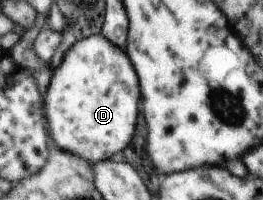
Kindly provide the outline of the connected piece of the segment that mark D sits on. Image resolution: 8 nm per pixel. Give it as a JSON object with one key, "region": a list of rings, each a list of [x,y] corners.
{"region":[[[101,34],[76,40],[65,54],[63,61],[52,70],[52,81],[45,93],[45,117],[48,117],[51,147],[59,147],[82,157],[91,164],[112,159],[113,153],[123,151],[133,135],[139,119],[139,81],[133,65],[129,63],[125,51]]]}

